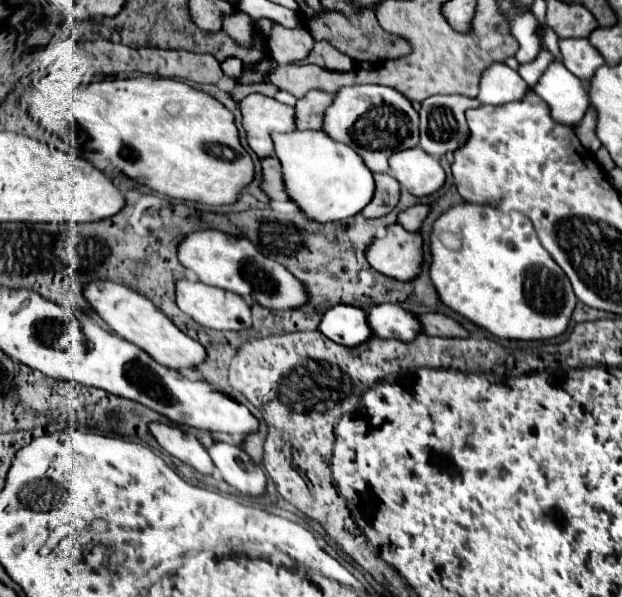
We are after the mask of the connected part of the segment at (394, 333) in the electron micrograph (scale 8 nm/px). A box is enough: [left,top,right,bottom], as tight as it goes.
[367,304,419,340]

